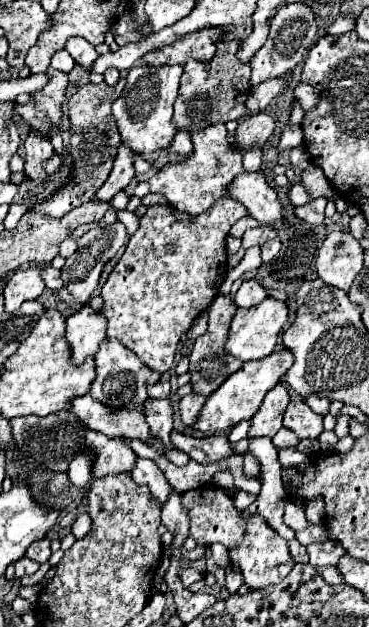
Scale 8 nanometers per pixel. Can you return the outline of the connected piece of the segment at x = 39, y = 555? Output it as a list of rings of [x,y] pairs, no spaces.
[[[43,537],[39,541],[35,541],[29,549],[27,549],[27,557],[37,561],[37,563],[47,563],[51,555],[51,549],[49,549],[49,537]]]

